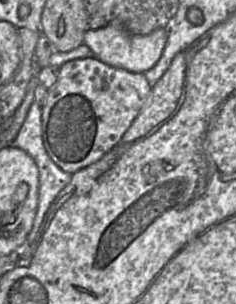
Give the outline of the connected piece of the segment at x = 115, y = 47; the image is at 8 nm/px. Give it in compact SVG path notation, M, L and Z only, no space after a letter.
M118 21L110 22L98 30L88 29L84 34L84 44L94 54L94 57L114 68L124 69L132 73L145 73L160 59L167 41L165 28L154 30L148 35L132 35Z

